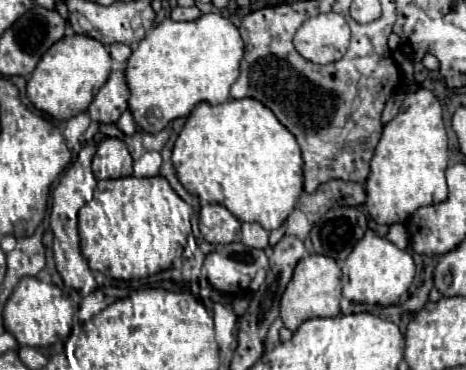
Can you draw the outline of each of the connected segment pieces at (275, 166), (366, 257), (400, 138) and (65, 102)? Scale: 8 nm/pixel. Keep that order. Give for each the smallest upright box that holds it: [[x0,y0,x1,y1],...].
[[173,99,303,229],[343,229,415,305],[365,89,449,223],[27,35,111,121]]

